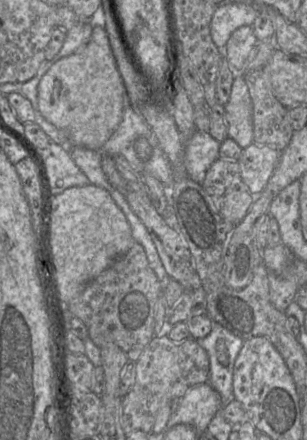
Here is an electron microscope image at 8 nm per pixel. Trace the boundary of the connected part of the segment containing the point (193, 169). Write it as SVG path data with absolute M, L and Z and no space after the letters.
M195 131L184 149L183 169L195 182L201 184L209 167L219 158L220 143L209 132Z

